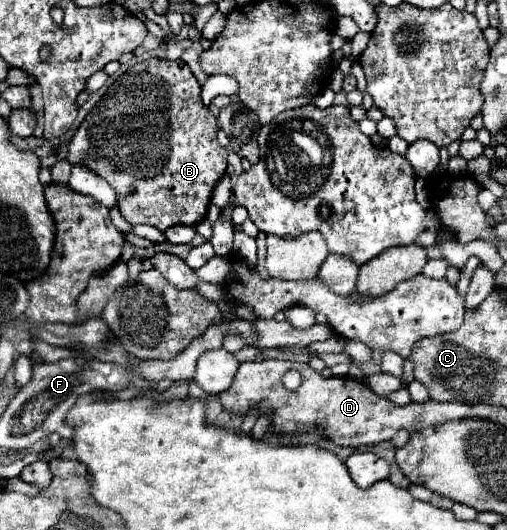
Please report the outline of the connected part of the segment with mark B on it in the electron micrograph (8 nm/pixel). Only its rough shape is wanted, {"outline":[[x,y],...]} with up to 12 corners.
{"outline":[[185,61],[129,67],[67,161],[131,223],[205,219],[227,169]]}

